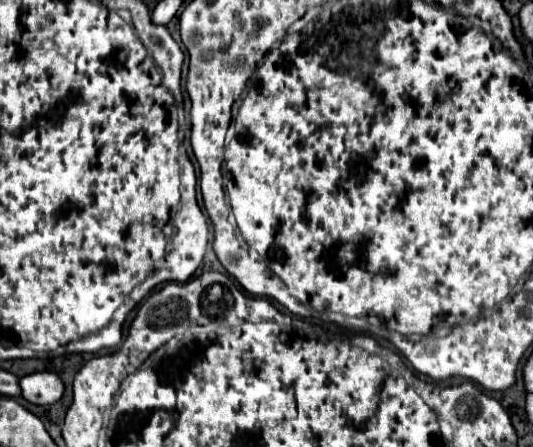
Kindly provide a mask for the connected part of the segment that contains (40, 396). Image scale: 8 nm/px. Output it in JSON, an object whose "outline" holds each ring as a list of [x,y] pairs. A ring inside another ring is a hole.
{"outline":[[[43,371],[43,373],[31,373],[19,379],[23,397],[35,405],[53,405],[57,403],[63,393],[65,385],[59,375],[53,371]]]}

